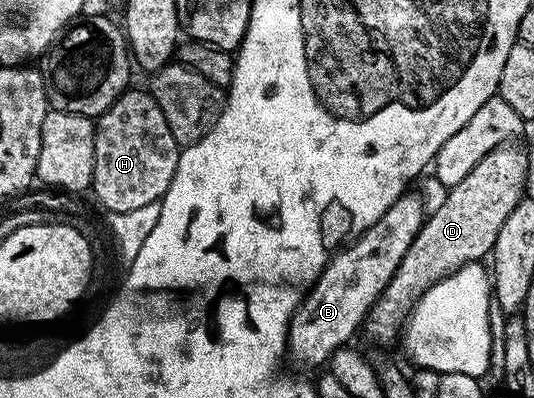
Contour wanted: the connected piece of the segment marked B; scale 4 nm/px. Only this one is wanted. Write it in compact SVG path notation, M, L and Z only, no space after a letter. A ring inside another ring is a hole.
M406 192L386 208L384 215L364 233L359 235L351 244L345 245L339 252L333 253L328 259L315 284L305 293L304 300L292 317L292 325L288 327L288 345L286 347L290 358L296 362L305 362L308 366L320 366L331 359L332 354L340 347L349 345L356 334L356 329L365 325L372 306L382 296L386 284L398 272L398 264L402 264L402 256L406 256L406 248L414 244L414 236L422 228L426 217L424 199L419 193Z

